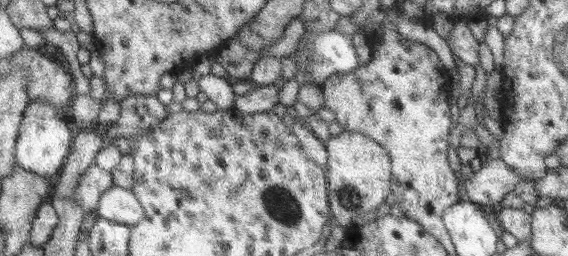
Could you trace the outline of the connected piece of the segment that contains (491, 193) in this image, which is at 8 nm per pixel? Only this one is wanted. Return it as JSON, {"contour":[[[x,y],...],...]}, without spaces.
{"contour":[[[500,158],[485,159],[481,170],[471,174],[469,178],[461,179],[461,186],[465,186],[469,201],[490,208],[501,202],[507,194],[513,194],[515,185],[525,180],[529,179],[520,178],[513,173]]]}

